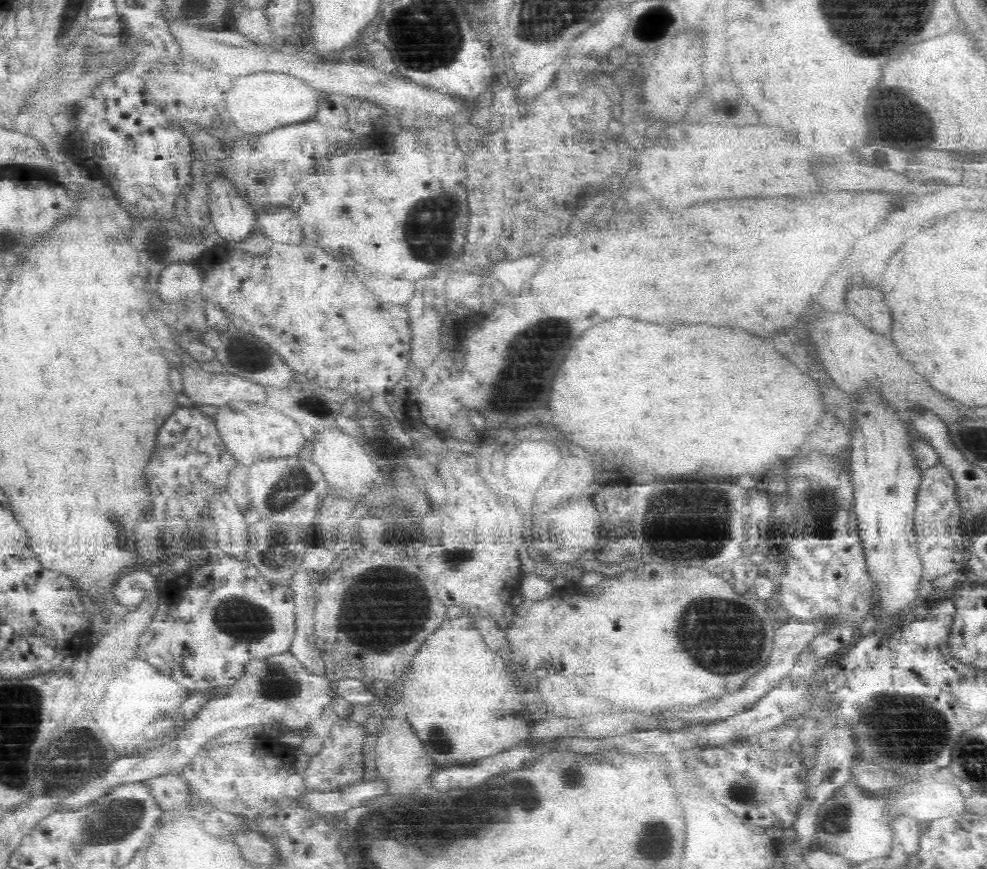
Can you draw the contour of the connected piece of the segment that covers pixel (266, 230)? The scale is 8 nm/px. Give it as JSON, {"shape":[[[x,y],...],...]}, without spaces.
{"shape":[[[276,206],[272,212],[258,212],[256,222],[260,224],[260,230],[264,236],[268,236],[272,242],[294,242],[305,240],[302,238],[302,228],[298,222],[298,216],[292,208]]]}

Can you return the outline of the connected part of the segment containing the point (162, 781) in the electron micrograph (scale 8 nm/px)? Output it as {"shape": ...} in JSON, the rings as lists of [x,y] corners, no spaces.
{"shape":[[[177,771],[152,778],[144,776],[144,778],[144,780],[140,780],[139,782],[148,787],[148,791],[150,791],[150,794],[165,813],[167,813],[168,808],[173,811],[174,807],[181,805],[184,805],[184,808],[189,812],[188,787],[180,779]]]}

